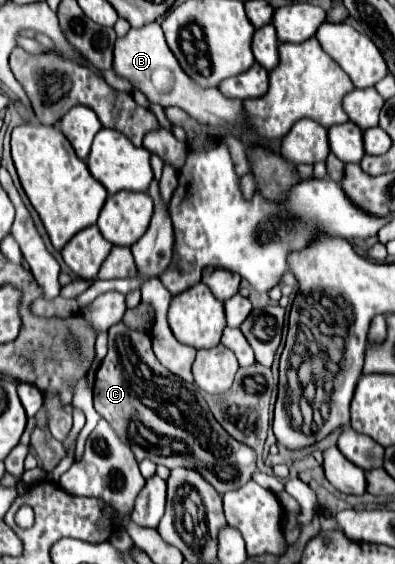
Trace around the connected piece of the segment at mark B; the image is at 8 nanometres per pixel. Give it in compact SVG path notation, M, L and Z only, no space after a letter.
M158 22L146 24L138 30L132 28L124 38L116 40L112 68L120 78L130 80L130 84L138 88L152 104L160 104L162 108L176 106L204 124L230 126L230 130L234 130L236 126L236 132L238 126L244 122L244 110L240 100L228 100L220 94L218 88L200 88L196 82L190 80L188 74L182 72L178 60L174 58L164 40L164 32Z

